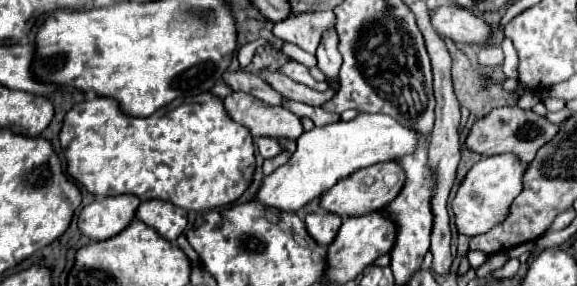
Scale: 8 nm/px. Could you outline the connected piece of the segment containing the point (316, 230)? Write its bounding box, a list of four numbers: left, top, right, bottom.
[304,214,342,246]

